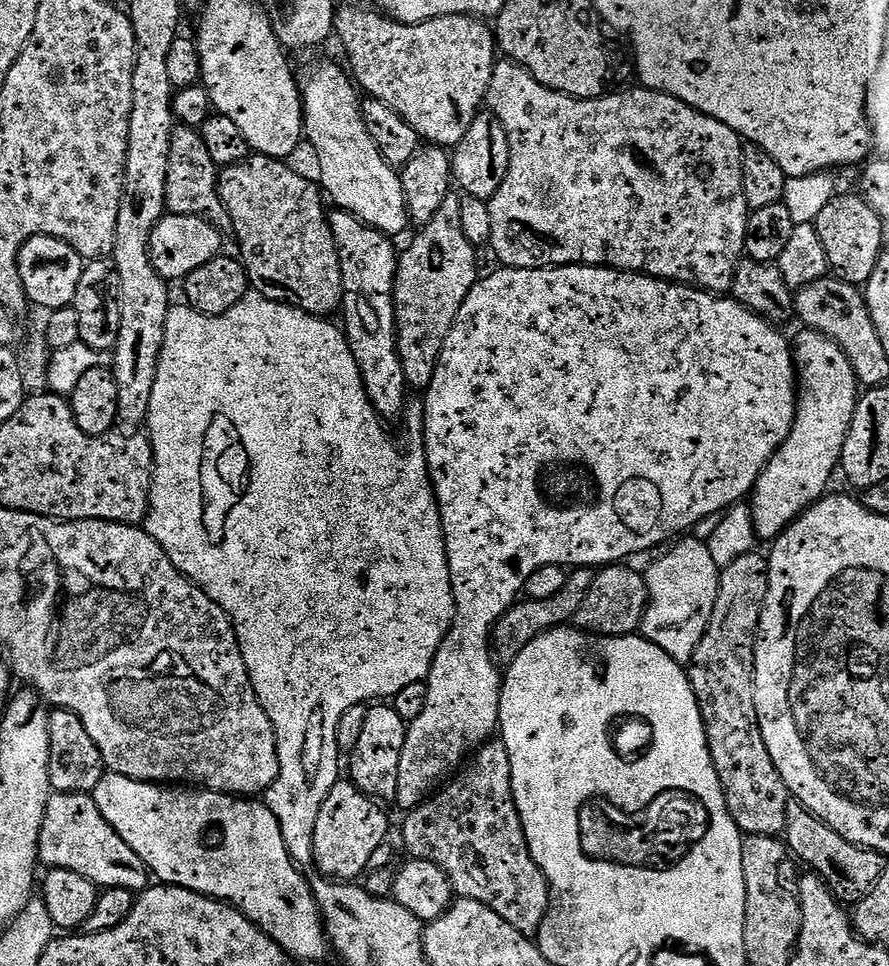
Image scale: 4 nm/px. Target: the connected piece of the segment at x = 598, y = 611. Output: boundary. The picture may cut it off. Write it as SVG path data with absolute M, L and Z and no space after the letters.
M623 563L605 566L595 573L592 585L583 589L576 605L575 627L594 636L630 636L641 631L644 615L648 609L648 581L643 571L635 572L632 568L624 568Z

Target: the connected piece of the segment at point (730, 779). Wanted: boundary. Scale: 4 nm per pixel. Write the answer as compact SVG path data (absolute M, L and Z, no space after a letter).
M756 550L749 552L721 571L714 614L686 671L702 714L714 770L734 822L741 833L779 837L788 826L790 793L766 750L754 706L756 641L768 593L768 557L759 554Z

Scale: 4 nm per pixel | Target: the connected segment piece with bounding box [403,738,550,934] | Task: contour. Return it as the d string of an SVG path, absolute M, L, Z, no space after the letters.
M496 738L484 744L455 779L445 783L435 795L409 811L403 818L404 844L408 847L409 857L429 860L439 866L450 878L453 893L457 897L477 900L490 906L490 910L506 918L506 922L510 922L514 930L525 934L539 933L548 913L550 889L544 871L534 862L528 849L524 827L512 793L510 754L503 739Z

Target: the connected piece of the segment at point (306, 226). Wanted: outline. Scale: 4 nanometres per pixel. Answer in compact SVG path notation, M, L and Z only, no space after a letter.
M249 158L242 164L225 168L219 173L218 183L224 209L230 214L232 232L240 243L238 256L248 271L249 285L274 302L292 304L312 316L331 317L331 312L344 303L344 283L336 239L328 224L329 213L324 212L321 189L306 177L299 176L288 162L271 158Z

